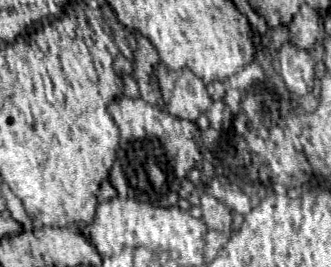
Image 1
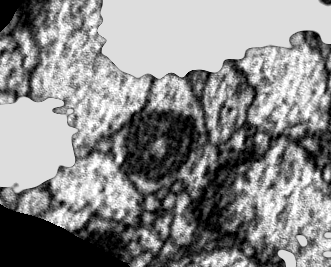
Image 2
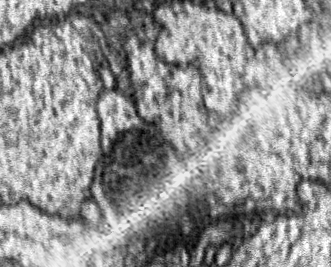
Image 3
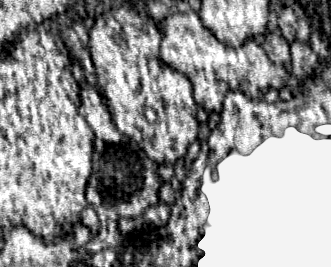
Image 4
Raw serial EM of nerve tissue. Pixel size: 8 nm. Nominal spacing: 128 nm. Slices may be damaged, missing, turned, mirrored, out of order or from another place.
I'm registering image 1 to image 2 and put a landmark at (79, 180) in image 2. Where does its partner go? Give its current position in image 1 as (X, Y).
(101, 232)

